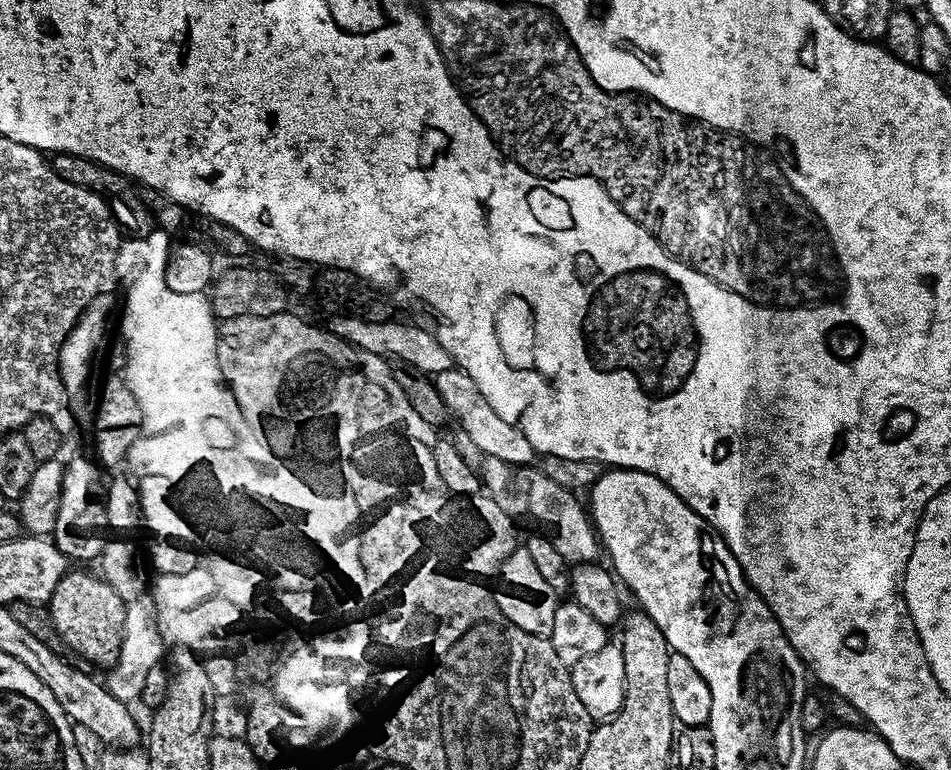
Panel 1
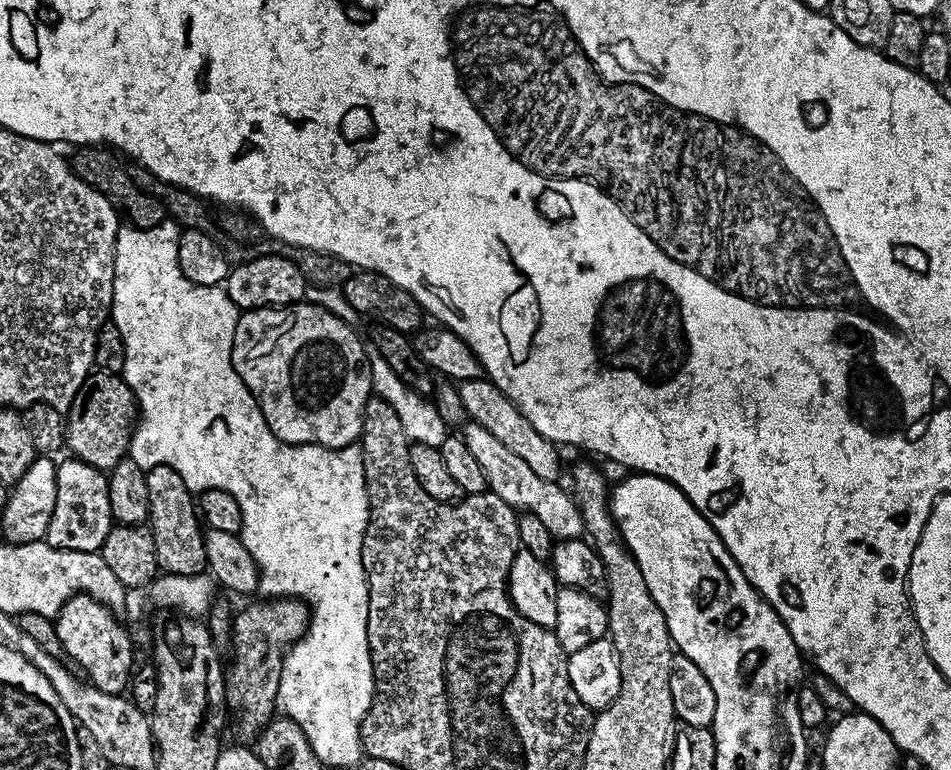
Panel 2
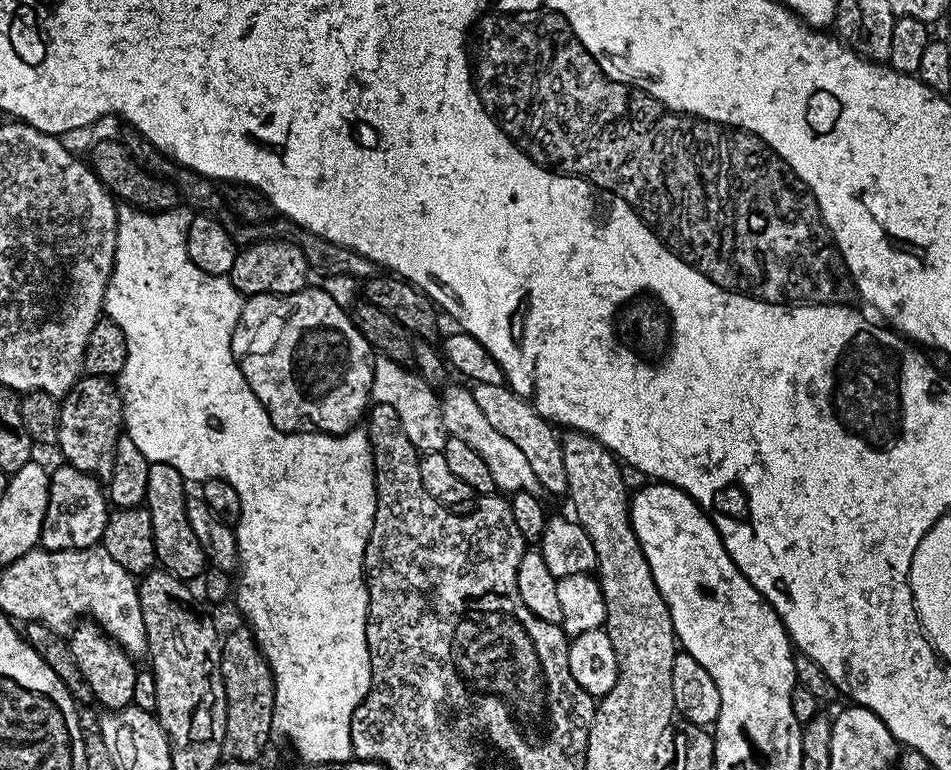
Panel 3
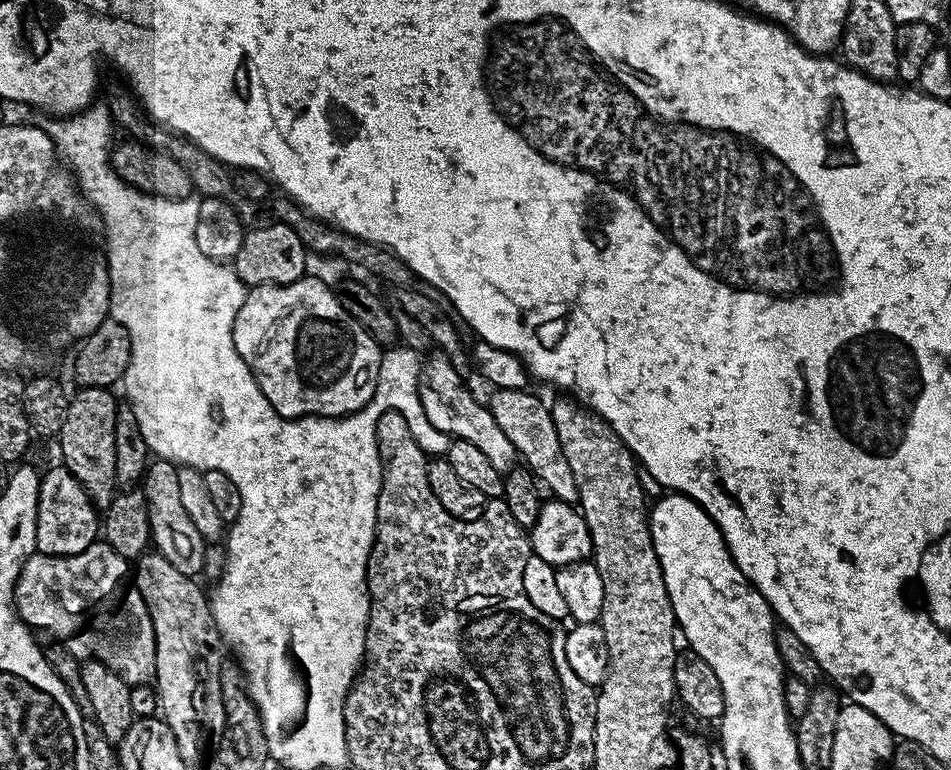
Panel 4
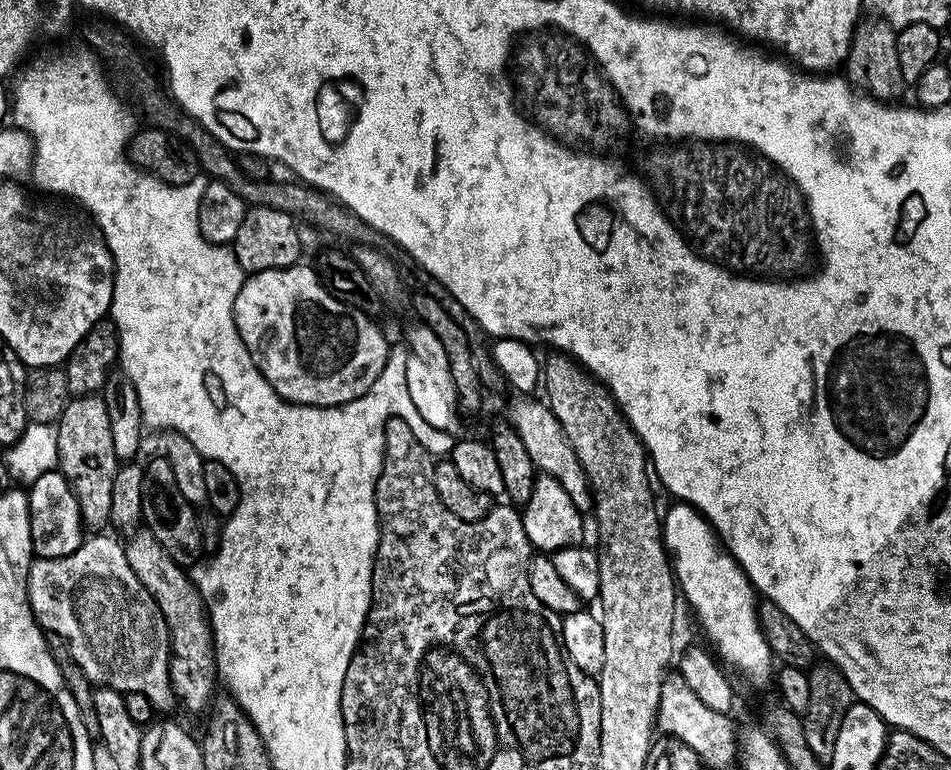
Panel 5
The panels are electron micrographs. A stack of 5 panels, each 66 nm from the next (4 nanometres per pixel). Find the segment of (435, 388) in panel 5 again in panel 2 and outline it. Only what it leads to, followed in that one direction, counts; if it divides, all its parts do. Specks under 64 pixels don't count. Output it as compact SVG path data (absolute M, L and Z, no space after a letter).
M468 422L463 425L462 435L466 446L470 446L470 454L474 454L478 466L482 466L482 474L486 474L487 491L498 494L498 498L515 508L517 513L538 518L554 538L575 540L585 535L580 505L565 489L564 493L559 488L559 483L538 478L538 474L534 474L518 454L506 450L506 446L486 430L486 426Z

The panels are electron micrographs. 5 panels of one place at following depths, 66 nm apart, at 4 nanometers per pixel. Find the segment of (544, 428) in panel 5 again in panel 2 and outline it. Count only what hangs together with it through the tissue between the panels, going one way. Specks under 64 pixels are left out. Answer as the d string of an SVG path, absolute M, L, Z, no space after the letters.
M477 378L461 380L458 387L462 405L465 406L468 420L471 423L486 426L486 430L490 434L494 434L494 438L498 438L498 442L502 442L502 446L506 446L506 450L518 454L518 458L522 458L522 462L526 462L526 466L530 466L530 470L534 470L534 474L538 474L538 478L553 482L561 479L559 477L561 449L546 438L542 438L542 434L538 434L538 430L534 430L534 426L530 426L530 422L518 410L516 403L497 384L493 384L487 378Z

